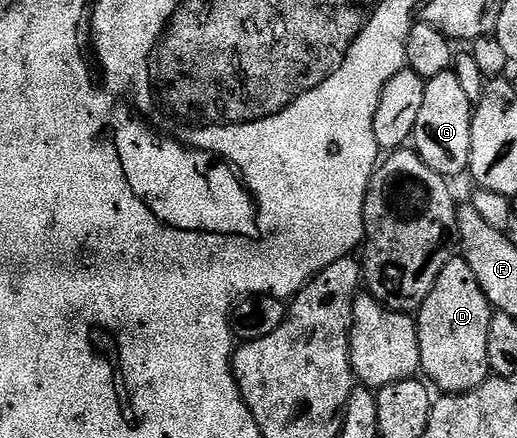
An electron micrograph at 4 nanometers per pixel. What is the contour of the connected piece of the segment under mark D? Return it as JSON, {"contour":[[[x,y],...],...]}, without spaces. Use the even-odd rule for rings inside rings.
{"contour":[[[462,258],[449,260],[434,282],[434,290],[430,290],[426,302],[422,302],[419,312],[414,316],[420,372],[428,375],[427,379],[433,385],[436,383],[441,393],[469,392],[489,379],[488,339],[493,315],[492,303],[486,294],[482,294],[482,286],[478,286],[474,270],[470,270]]]}

